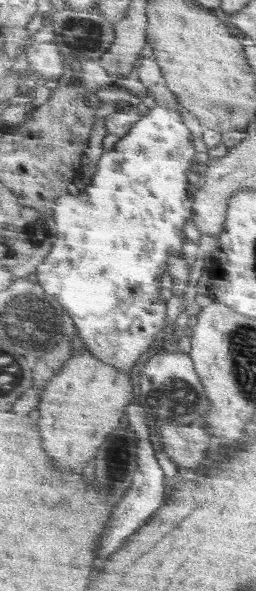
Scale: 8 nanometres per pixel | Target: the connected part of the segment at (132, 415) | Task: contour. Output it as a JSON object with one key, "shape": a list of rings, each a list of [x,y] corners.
{"shape":[[[139,399],[134,400],[134,403],[130,404],[126,410],[130,425],[132,425],[132,427],[136,429],[136,433],[138,433],[140,468],[136,473],[130,494],[122,500],[122,504],[118,506],[118,510],[114,512],[114,516],[112,516],[112,520],[110,520],[108,534],[104,536],[104,544],[102,544],[102,556],[104,556],[104,558],[108,558],[108,556],[112,556],[114,552],[118,552],[118,550],[122,548],[122,544],[124,544],[132,534],[136,534],[136,532],[148,522],[148,518],[152,518],[152,516],[162,508],[162,504],[164,504],[164,500],[166,500],[166,494],[168,494],[165,470],[162,468],[161,461],[158,460],[156,450],[154,450],[154,446],[150,441],[150,427],[155,425],[154,422],[145,412],[145,408],[142,406]]]}

